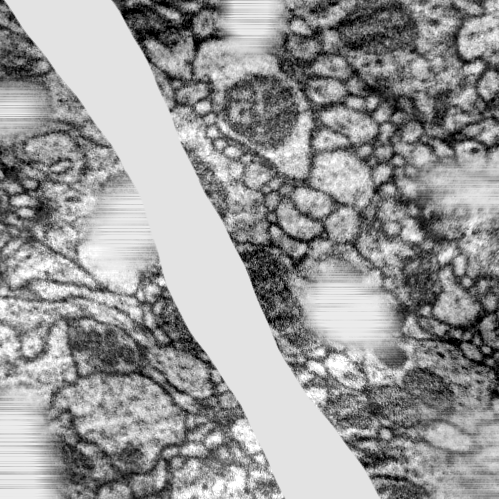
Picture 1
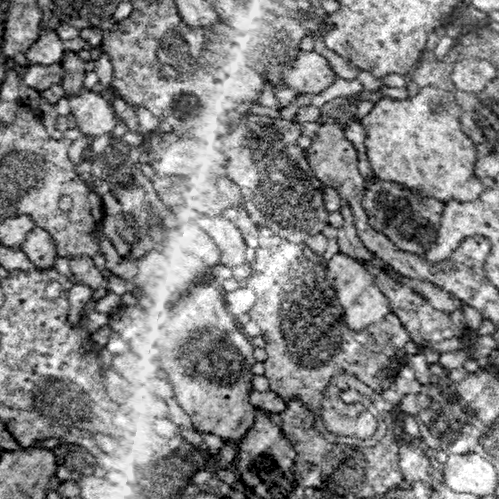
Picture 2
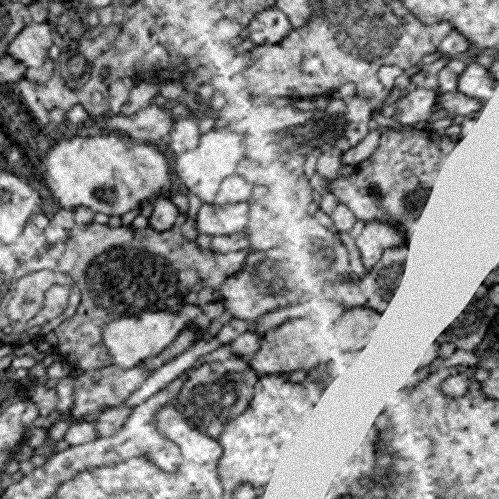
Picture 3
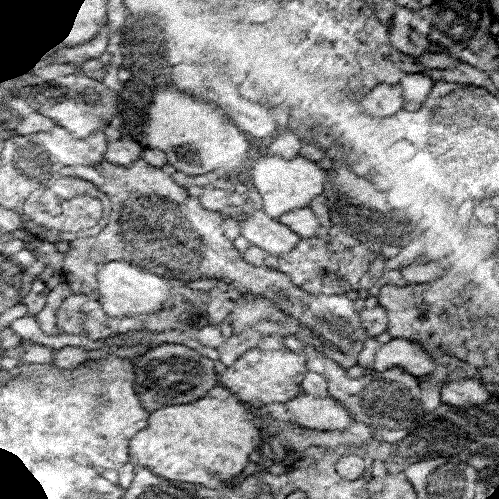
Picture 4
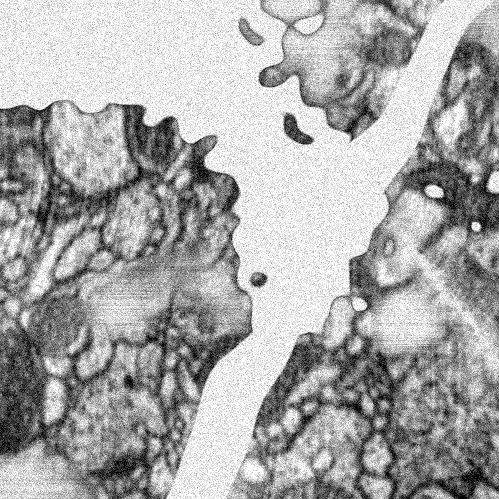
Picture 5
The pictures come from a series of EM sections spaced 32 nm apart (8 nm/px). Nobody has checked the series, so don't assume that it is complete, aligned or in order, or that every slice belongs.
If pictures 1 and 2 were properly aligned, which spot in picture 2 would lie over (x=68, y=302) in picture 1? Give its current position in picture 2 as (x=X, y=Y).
(x=417, y=273)

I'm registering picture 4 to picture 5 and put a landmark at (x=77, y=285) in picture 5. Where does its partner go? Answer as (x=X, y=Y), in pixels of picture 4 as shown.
(x=347, y=397)

